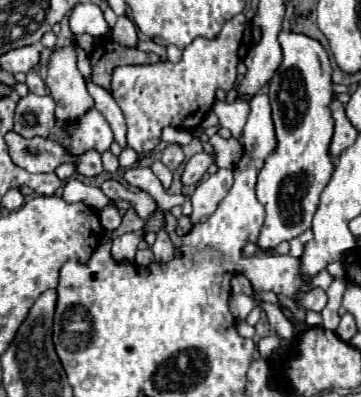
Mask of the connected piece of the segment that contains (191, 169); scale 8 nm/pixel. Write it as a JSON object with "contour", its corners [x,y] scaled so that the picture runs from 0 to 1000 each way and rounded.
{"contour":[[[573,383],[540,388],[540,393],[518,408],[518,418],[512,418],[507,463],[512,463],[512,469],[518,469],[518,463],[546,463],[590,408],[596,408],[596,383],[584,383],[584,388],[573,388]]]}

